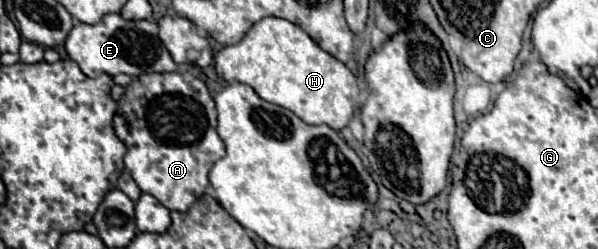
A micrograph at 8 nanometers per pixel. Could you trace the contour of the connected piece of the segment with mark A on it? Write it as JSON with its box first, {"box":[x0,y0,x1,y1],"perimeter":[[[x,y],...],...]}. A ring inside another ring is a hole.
{"box":[112,71,226,211],"perimeter":[[[174,71],[174,73],[144,73],[142,77],[132,79],[132,83],[126,85],[126,91],[124,91],[124,95],[122,95],[120,101],[118,101],[118,113],[114,115],[112,125],[114,125],[116,137],[118,137],[118,139],[126,145],[126,149],[128,149],[128,153],[124,155],[124,165],[126,165],[126,169],[130,171],[132,179],[138,183],[138,187],[140,187],[144,193],[150,193],[152,197],[156,197],[156,199],[158,199],[166,209],[170,209],[170,211],[188,211],[190,205],[192,205],[198,197],[202,197],[202,195],[206,193],[206,187],[208,187],[208,171],[210,171],[210,167],[214,165],[214,161],[220,159],[220,157],[226,153],[226,151],[224,151],[224,143],[222,143],[222,139],[220,139],[218,133],[216,133],[216,109],[214,109],[214,99],[212,99],[206,83],[204,83],[202,79],[186,81],[180,71]]]}

